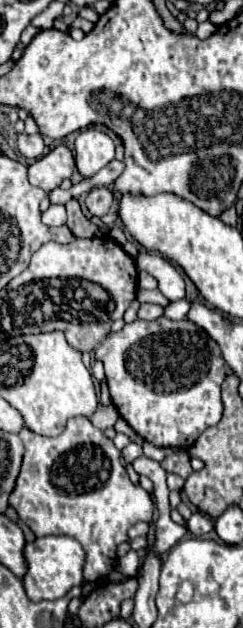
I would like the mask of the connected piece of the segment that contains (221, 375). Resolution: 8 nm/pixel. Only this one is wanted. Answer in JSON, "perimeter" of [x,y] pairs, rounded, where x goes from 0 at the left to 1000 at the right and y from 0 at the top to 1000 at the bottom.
{"perimeter":[[[556,510],[490,529],[449,529],[399,551],[391,570],[432,580],[457,637],[498,666],[605,704],[638,710],[778,713],[835,685],[885,678],[918,662],[909,611],[926,605],[926,573],[893,545],[786,510]]]}

